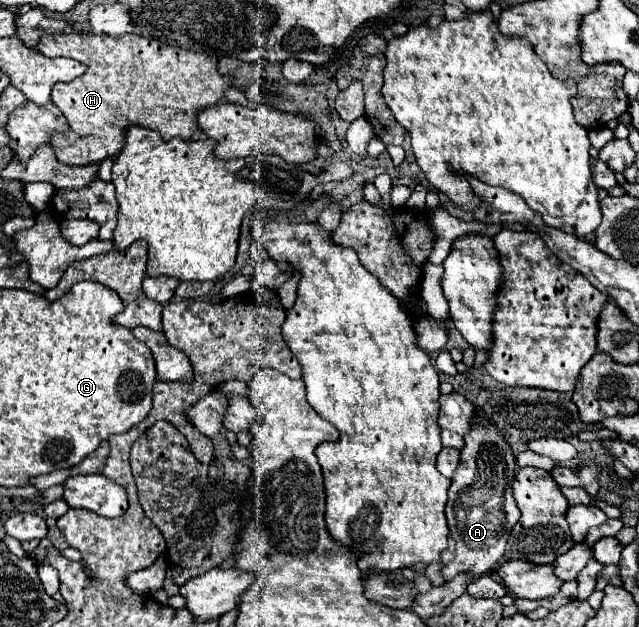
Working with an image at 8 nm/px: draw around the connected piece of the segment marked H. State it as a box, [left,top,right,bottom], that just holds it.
[37,34,235,166]

